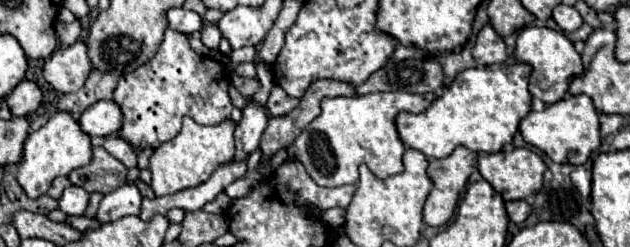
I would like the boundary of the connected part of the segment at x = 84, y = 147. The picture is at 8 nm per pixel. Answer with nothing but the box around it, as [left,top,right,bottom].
[16,112,92,198]

